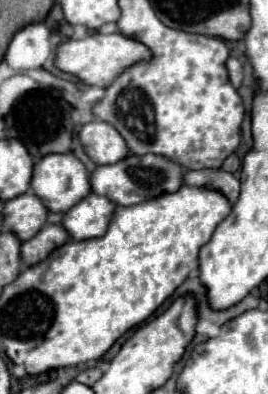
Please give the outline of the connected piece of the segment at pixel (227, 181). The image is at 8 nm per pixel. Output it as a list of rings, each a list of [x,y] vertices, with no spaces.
[[[205,169],[205,171],[187,171],[185,183],[199,189],[221,191],[229,203],[235,203],[239,197],[239,179],[225,169]]]

